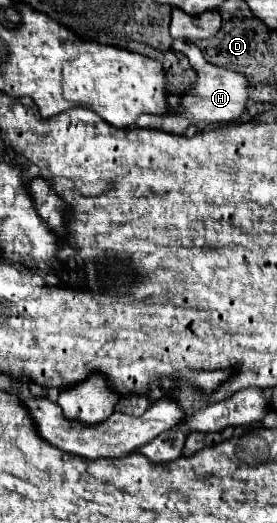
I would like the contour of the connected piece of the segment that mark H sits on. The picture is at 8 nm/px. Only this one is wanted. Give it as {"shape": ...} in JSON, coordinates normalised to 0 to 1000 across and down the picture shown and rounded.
{"shape":[[[632,76],[625,96],[661,99],[682,111],[682,119],[697,119],[697,130],[711,138],[711,157],[704,157],[704,164],[668,172],[668,180],[646,191],[639,210],[617,210],[596,222],[523,222],[531,245],[567,245],[567,249],[625,252],[625,256],[668,256],[675,245],[697,241],[697,237],[718,237],[718,233],[747,233],[747,237],[755,233],[827,233],[827,229],[848,229],[877,218],[892,180],[899,180],[884,145],[870,145],[856,138],[834,138],[834,134],[812,134],[812,130],[783,130],[783,126],[740,119],[726,96],[697,80]]]}

